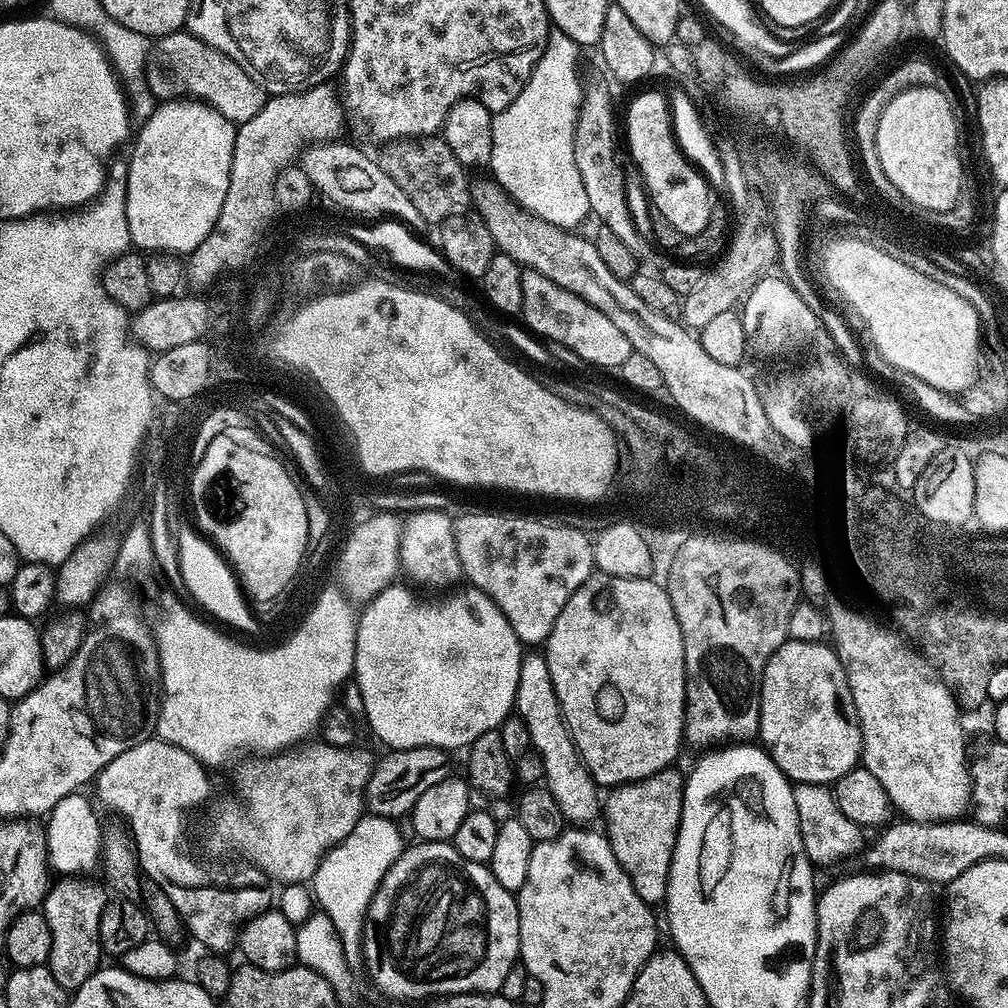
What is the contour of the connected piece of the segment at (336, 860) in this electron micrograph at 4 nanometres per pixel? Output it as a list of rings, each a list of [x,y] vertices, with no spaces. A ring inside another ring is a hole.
[[[365,815],[350,830],[350,834],[341,844],[333,846],[322,863],[318,866],[314,877],[314,900],[319,911],[326,913],[330,922],[334,922],[334,930],[338,930],[338,938],[342,938],[344,953],[349,962],[356,962],[362,956],[362,935],[364,925],[364,915],[368,913],[370,902],[390,866],[400,857],[404,851],[406,843],[398,834],[397,825],[387,816]]]

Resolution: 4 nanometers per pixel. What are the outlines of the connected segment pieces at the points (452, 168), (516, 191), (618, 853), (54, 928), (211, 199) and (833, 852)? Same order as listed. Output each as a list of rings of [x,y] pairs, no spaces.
[[[439,135],[390,140],[381,148],[384,149],[378,154],[378,161],[382,170],[413,200],[414,206],[430,226],[443,224],[445,216],[463,209],[460,207],[469,203],[469,175]]]
[[[553,27],[545,56],[534,66],[518,98],[492,118],[491,179],[499,182],[528,212],[569,230],[579,229],[579,224],[590,216],[586,186],[582,186],[582,174],[578,174],[574,162],[574,134],[582,99],[578,77],[580,52],[582,56],[581,45]]]
[[[675,767],[664,768],[653,776],[647,776],[629,784],[615,785],[609,791],[612,792],[609,796],[607,793],[602,804],[602,820],[608,823],[608,828],[606,827],[608,845],[614,850],[614,858],[618,858],[622,870],[626,870],[638,898],[642,898],[649,906],[659,905],[664,899],[670,874],[670,862],[680,829],[685,777],[679,776],[676,771]]]
[[[79,875],[60,878],[49,887],[44,897],[42,911],[46,922],[50,922],[50,958],[46,967],[58,978],[58,986],[66,990],[75,990],[93,976],[101,967],[102,949],[100,947],[100,923],[102,910],[110,899],[103,883],[95,884],[92,880],[80,880]]]
[[[177,98],[157,103],[141,124],[144,125],[136,136],[132,161],[126,167],[126,218],[132,244],[148,254],[190,254],[204,241],[206,234],[214,230],[222,202],[226,202],[237,125],[199,98]]]
[[[796,784],[792,789],[792,794],[794,806],[798,810],[798,826],[802,834],[804,852],[808,855],[810,863],[817,869],[832,868],[835,864],[850,859],[851,856],[861,855],[865,847],[865,833],[859,824],[850,822],[850,818],[842,814],[836,801],[836,793],[829,785]]]

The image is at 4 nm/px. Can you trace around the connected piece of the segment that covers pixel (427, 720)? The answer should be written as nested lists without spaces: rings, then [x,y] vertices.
[[[396,587],[383,588],[375,598],[363,605],[361,612],[364,613],[359,613],[356,622],[356,649],[354,650],[352,670],[354,682],[362,694],[363,719],[368,719],[373,734],[385,744],[385,749],[388,750],[401,748],[467,749],[468,745],[473,744],[482,734],[497,731],[507,716],[513,715],[522,659],[521,642],[514,634],[510,622],[506,622],[502,610],[498,610],[495,602],[485,592],[480,592],[477,588],[469,587],[468,592],[462,593],[461,596],[448,596],[445,600],[438,601],[437,604],[431,604],[428,600],[416,600],[415,594],[411,592],[411,590],[413,591],[411,587],[408,587],[409,589]]]

